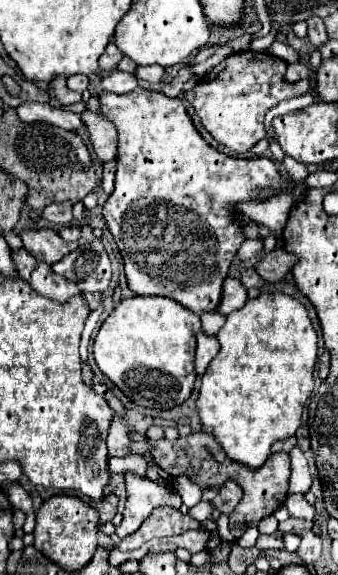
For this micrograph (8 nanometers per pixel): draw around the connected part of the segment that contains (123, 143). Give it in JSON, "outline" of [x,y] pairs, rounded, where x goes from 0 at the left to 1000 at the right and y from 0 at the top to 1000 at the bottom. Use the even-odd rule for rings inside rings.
{"outline":[[[408,150],[379,163],[296,160],[296,177],[302,198],[331,209],[349,226],[343,327],[314,348],[302,372],[367,449],[379,501],[408,515],[509,518],[574,546],[604,546],[598,473],[675,477],[692,442],[728,417],[716,397],[686,386],[686,355],[746,348],[746,330],[757,323],[846,330],[858,320],[828,306],[817,285],[787,271],[722,278],[669,271],[627,257],[580,226],[533,170],[497,170],[479,160]]]}

